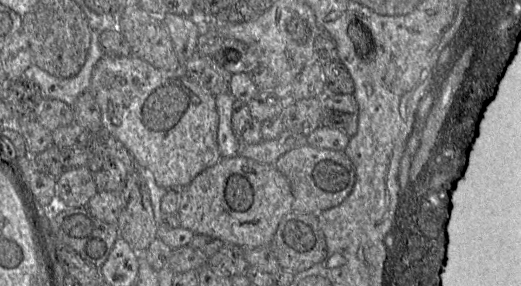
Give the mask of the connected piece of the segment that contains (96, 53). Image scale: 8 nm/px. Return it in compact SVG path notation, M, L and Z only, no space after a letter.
M91 29L91 42L85 64L75 76L58 78L31 64L24 71L23 77L33 81L40 88L43 99L56 99L73 106L83 92L89 91L93 67L104 55L99 43L100 32Z

